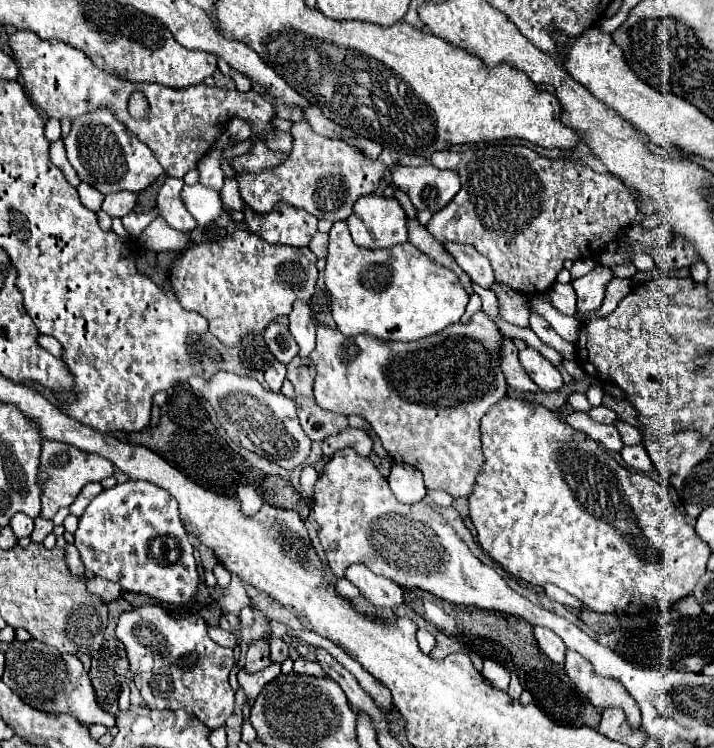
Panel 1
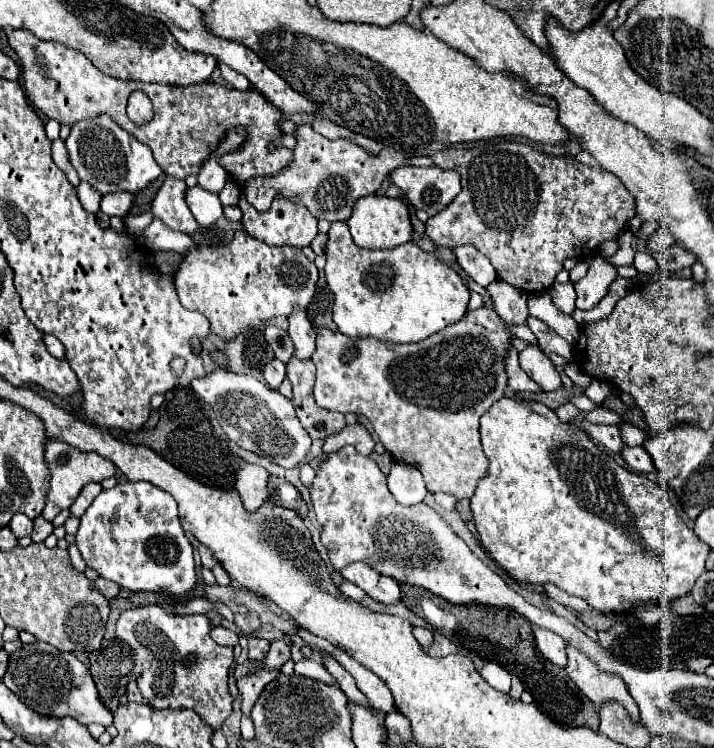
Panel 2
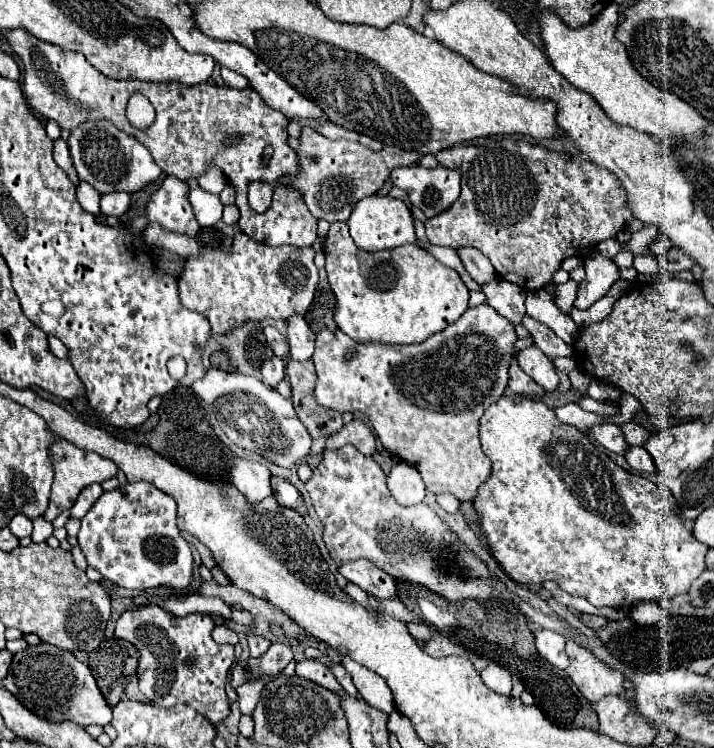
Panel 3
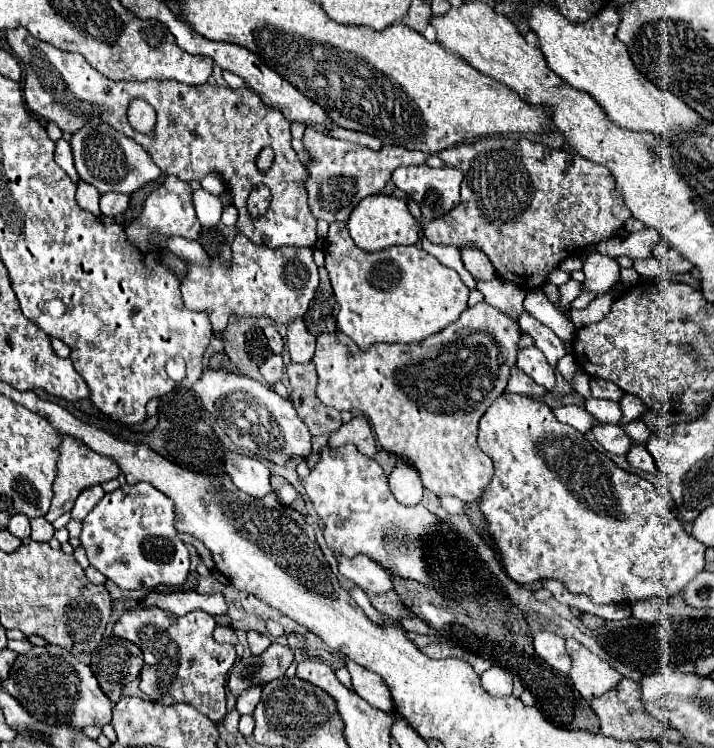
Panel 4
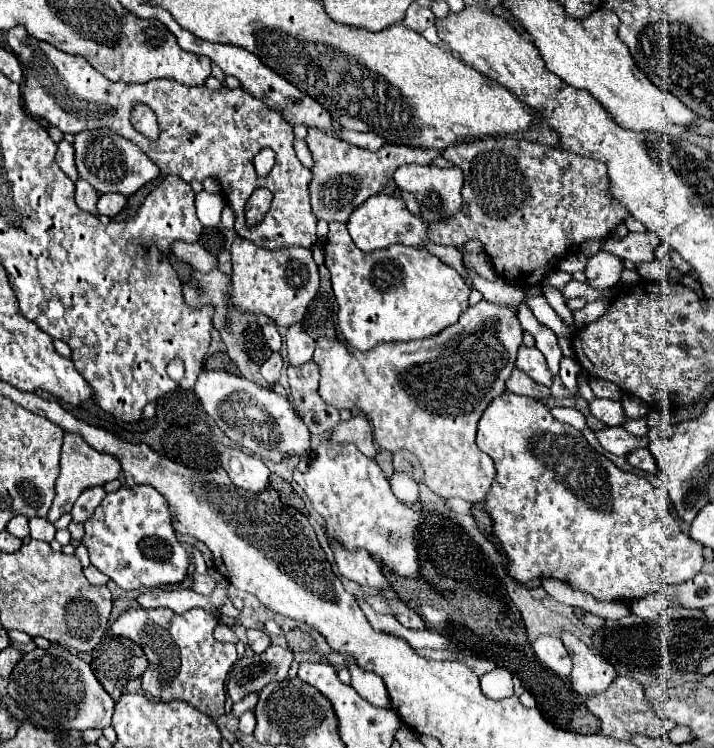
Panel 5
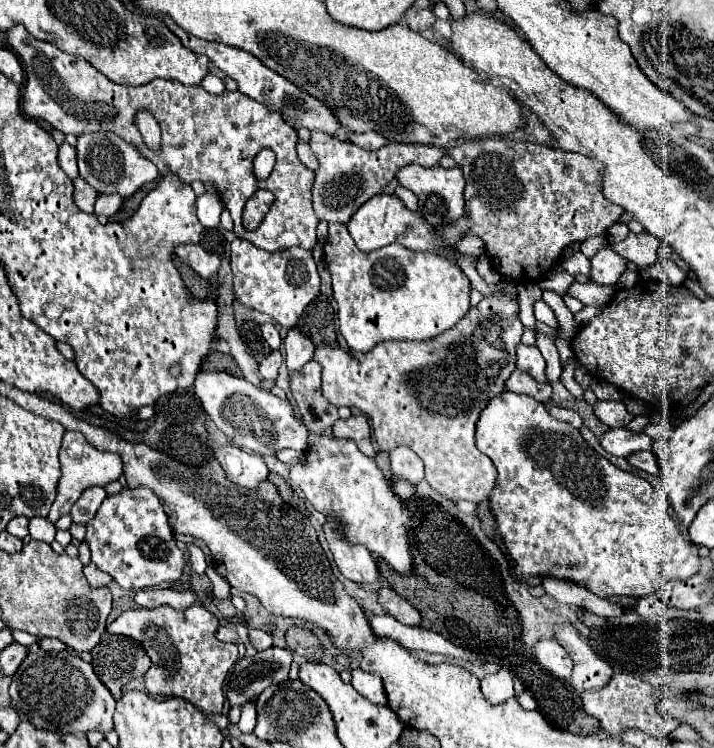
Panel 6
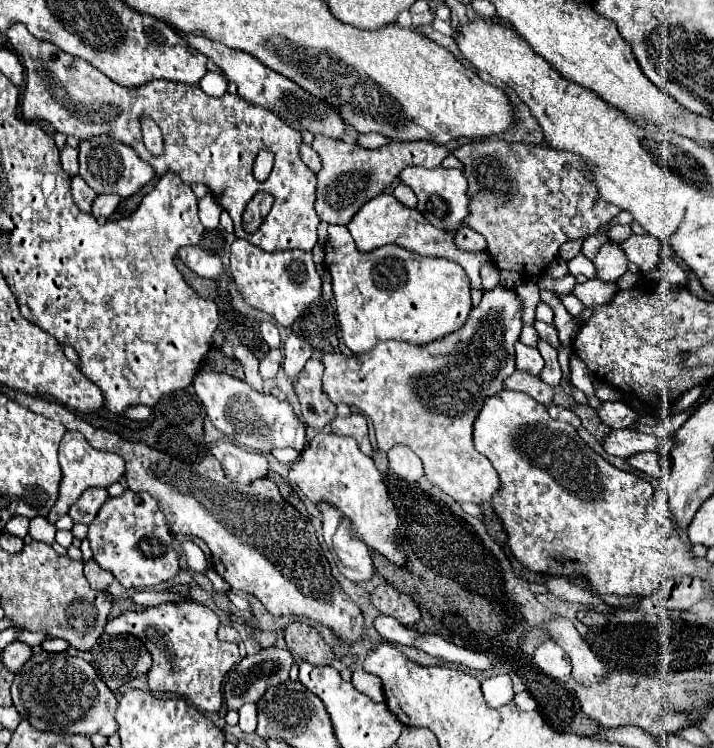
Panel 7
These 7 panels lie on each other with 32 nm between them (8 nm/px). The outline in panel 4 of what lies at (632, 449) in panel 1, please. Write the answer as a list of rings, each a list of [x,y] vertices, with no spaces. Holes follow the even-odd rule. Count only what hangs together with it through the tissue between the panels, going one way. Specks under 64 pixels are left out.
[[[644,446],[632,448],[632,450],[626,454],[626,460],[628,460],[628,464],[630,464],[632,468],[644,470],[644,472],[656,472],[654,458],[652,458],[652,454],[650,454]]]

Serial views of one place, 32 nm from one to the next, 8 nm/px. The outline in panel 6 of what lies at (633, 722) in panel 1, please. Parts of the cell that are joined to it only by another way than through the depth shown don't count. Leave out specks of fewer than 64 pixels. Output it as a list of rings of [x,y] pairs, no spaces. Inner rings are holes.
[[[556,624],[554,638],[560,642],[560,646],[564,646],[564,650],[574,662],[572,684],[576,690],[600,688],[610,680],[612,668],[592,652],[592,648],[580,638],[572,624]]]

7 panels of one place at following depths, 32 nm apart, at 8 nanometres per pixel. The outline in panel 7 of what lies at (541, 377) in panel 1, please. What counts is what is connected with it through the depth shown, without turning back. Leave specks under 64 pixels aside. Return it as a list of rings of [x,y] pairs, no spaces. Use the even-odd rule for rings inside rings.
[[[516,342],[516,368],[522,372],[528,372],[532,376],[540,376],[540,370],[544,368],[544,360],[542,360],[538,348]]]

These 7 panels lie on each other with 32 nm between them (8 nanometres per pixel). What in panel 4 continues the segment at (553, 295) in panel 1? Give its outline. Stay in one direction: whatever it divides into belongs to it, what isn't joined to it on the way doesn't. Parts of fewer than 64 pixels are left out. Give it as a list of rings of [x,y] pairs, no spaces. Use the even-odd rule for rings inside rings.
[[[568,280],[564,286],[558,288],[560,290],[560,300],[562,300],[562,306],[564,308],[570,308],[568,302],[572,302],[574,298],[578,298],[578,294],[584,292],[584,286],[582,282],[576,282],[576,280]]]

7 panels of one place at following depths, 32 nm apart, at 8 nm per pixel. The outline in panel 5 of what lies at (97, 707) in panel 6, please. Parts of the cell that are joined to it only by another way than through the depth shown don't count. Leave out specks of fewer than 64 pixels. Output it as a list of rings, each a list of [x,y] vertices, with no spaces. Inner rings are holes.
[[[36,648],[26,652],[10,674],[8,694],[28,714],[38,728],[52,732],[84,732],[88,728],[108,728],[114,714],[114,698],[102,688],[90,664],[70,654],[66,648]]]

